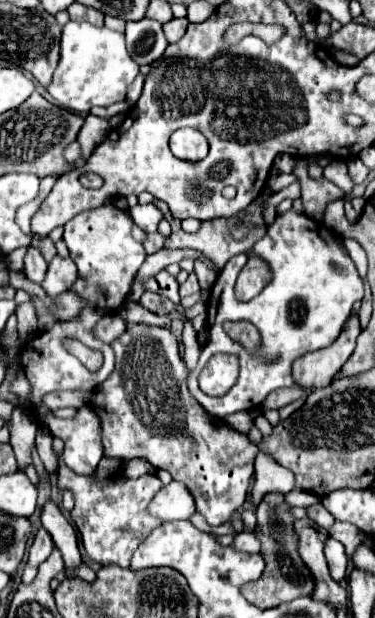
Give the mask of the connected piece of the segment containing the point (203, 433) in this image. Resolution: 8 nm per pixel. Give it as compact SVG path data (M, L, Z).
M129 324L125 334L111 342L117 364L111 376L93 390L87 406L93 408L101 420L104 456L115 456L121 460L145 458L156 469L167 470L173 478L181 480L191 488L197 504L197 512L205 516L209 526L223 524L235 510L245 504L249 482L253 476L253 460L257 446L249 442L247 434L241 434L227 426L223 420L209 416L187 390L187 366L179 356L179 344L167 328L149 324Z

